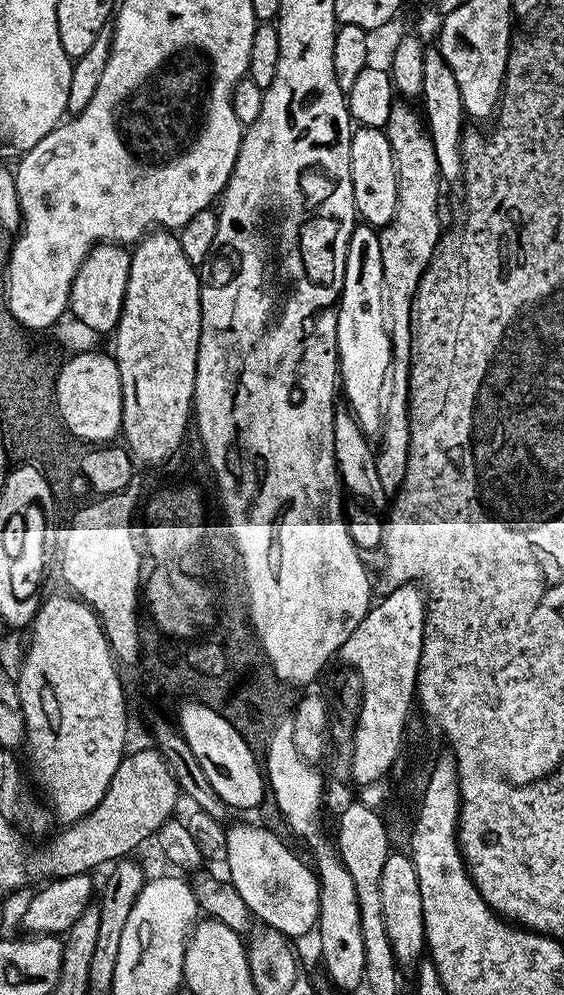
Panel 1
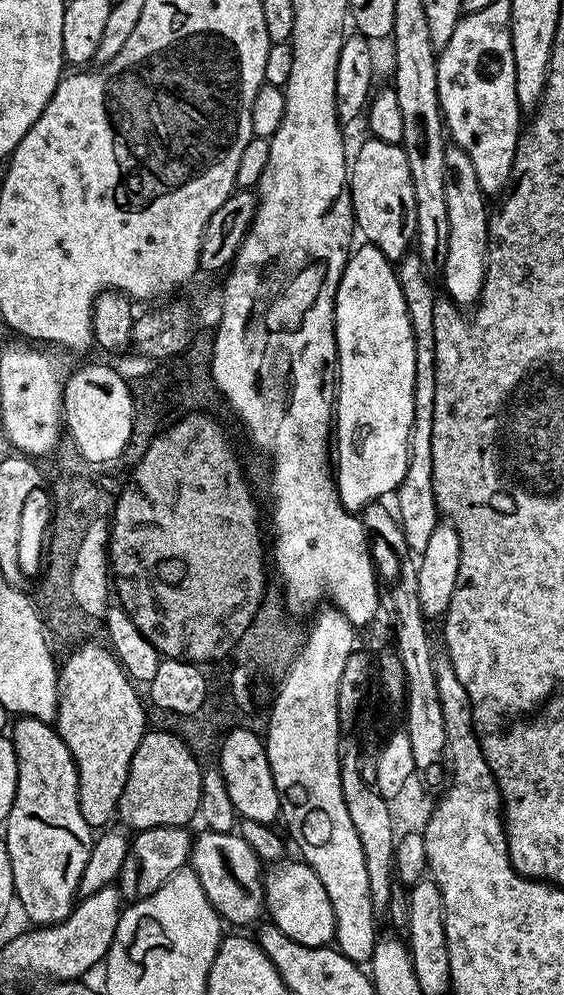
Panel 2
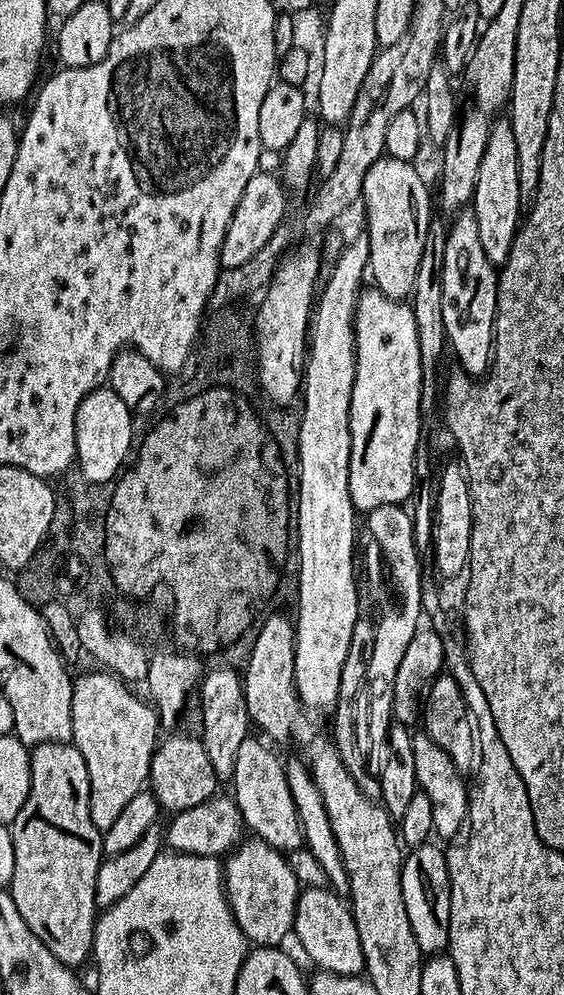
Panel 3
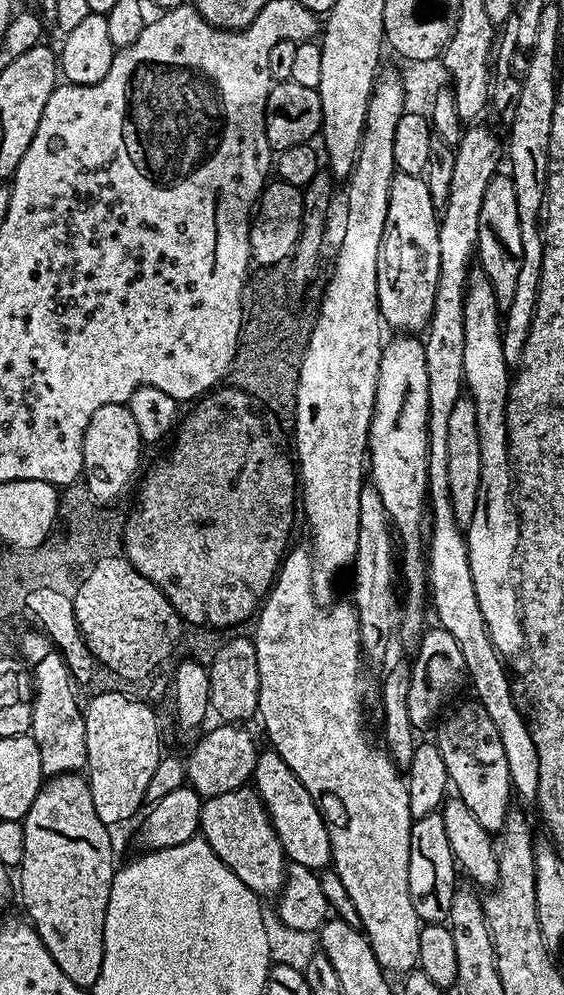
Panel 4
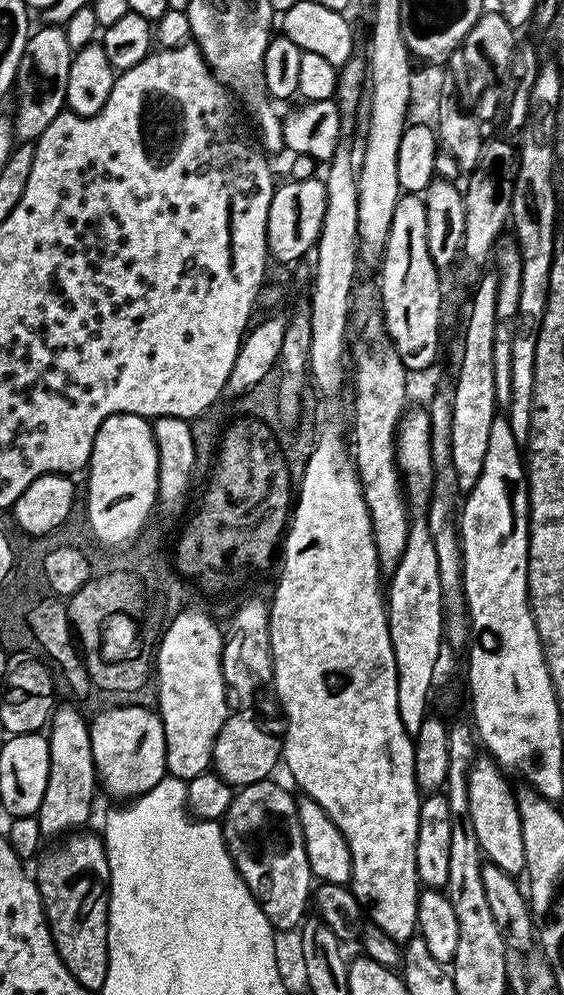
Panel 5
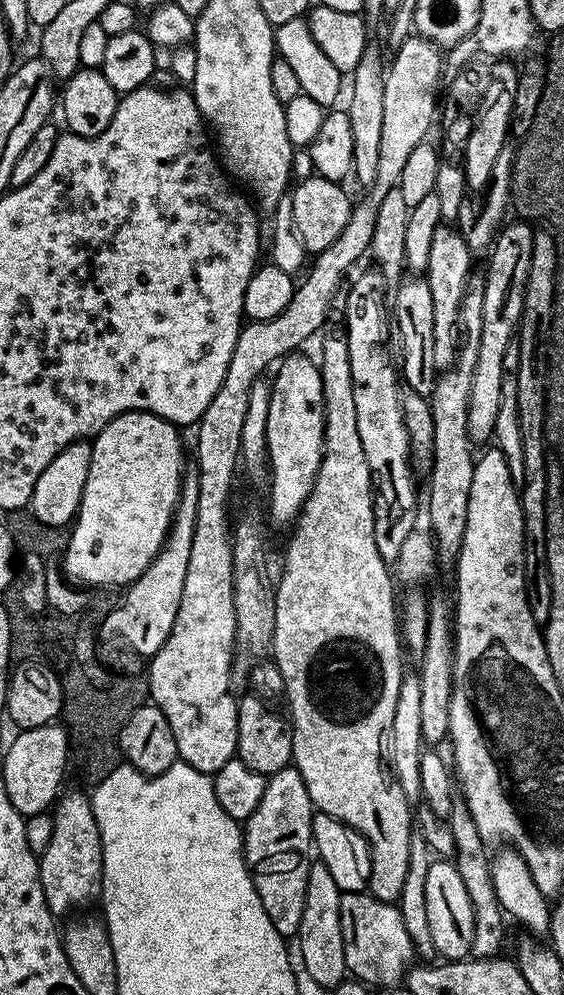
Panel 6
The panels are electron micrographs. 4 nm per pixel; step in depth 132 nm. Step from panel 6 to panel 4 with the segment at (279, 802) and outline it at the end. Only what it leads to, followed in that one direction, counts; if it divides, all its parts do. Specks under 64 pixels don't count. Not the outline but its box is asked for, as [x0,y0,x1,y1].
[200,787,286,898]

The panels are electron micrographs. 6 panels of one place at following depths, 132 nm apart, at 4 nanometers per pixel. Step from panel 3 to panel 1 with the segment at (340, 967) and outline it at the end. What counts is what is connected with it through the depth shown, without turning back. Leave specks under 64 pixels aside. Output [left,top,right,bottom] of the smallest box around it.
[224,824,320,938]

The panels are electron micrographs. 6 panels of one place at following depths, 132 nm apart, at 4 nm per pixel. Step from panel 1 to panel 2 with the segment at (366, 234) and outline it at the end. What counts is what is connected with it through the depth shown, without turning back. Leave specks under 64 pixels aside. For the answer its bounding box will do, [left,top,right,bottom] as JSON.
[334,242,416,514]

